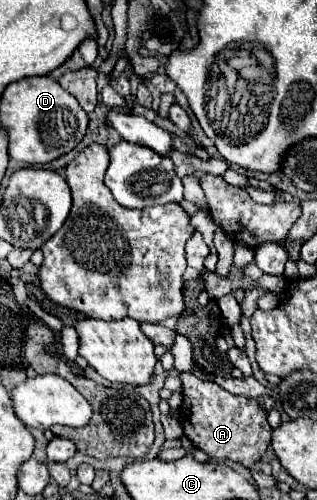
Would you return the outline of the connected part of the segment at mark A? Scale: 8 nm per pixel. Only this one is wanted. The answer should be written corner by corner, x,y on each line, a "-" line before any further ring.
182,372
182,394
184,400
180,404
180,424
184,428
184,434
200,448
204,450
210,458
214,460
232,460
238,462
246,468
252,468
268,450
270,446
270,424
268,424
268,412
262,408
262,404
256,398
246,398
246,396
234,396
216,382
206,382
196,378
192,372

